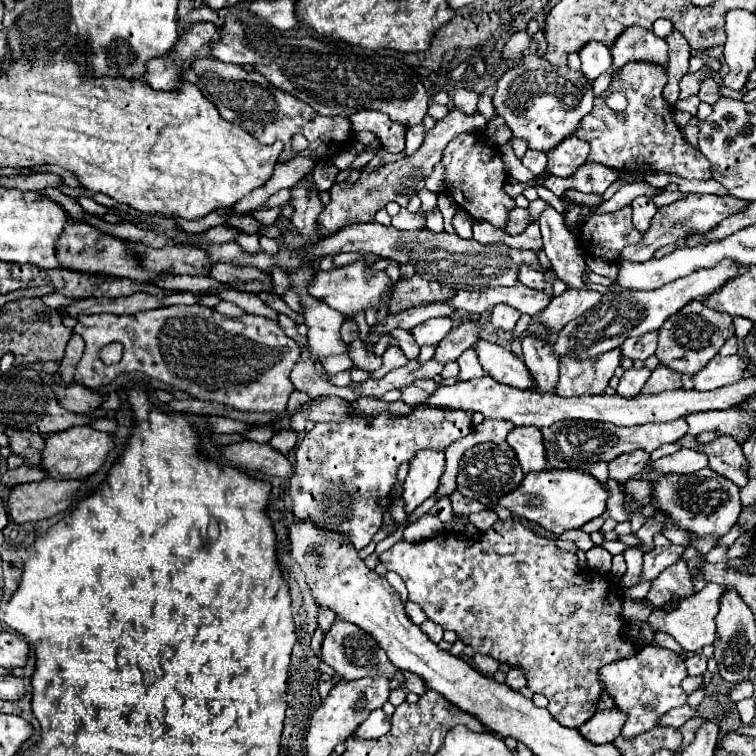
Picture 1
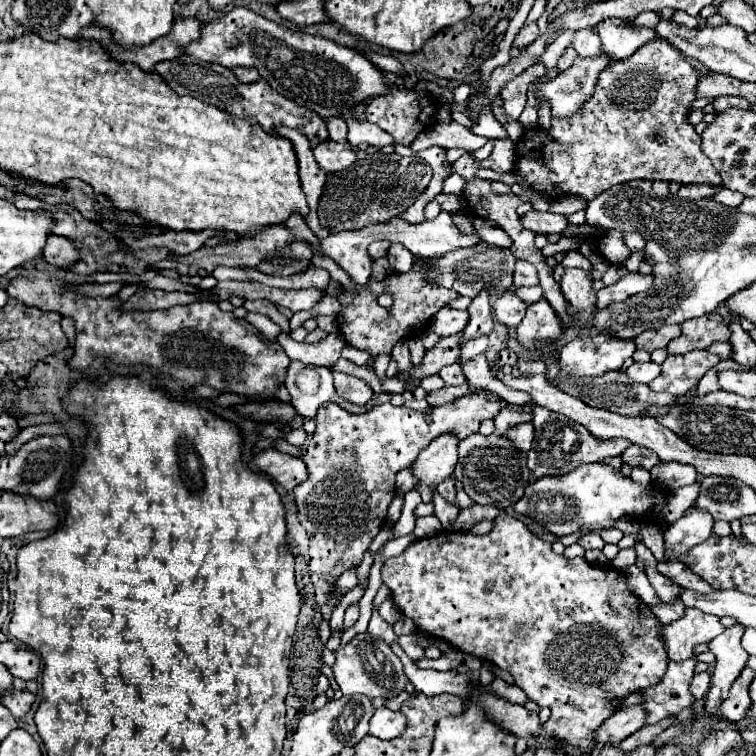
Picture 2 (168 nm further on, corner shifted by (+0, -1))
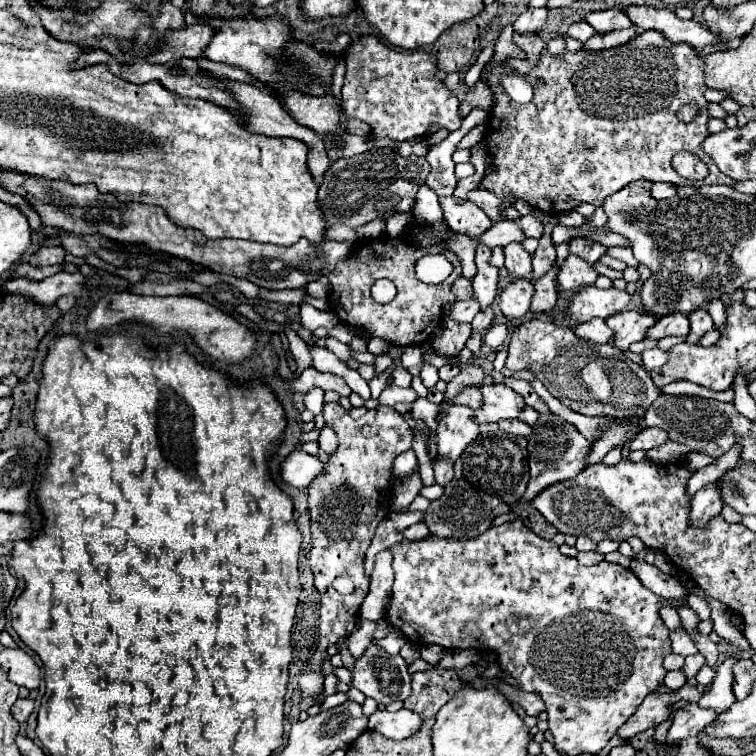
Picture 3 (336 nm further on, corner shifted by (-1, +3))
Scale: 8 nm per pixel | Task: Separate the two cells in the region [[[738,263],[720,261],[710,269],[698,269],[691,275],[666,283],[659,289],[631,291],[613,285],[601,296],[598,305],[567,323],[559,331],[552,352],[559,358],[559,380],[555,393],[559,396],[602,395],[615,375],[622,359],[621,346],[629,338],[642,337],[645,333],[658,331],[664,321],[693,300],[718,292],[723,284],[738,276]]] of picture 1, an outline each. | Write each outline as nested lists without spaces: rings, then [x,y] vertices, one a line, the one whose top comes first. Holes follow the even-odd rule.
[[[731,260],[720,261],[710,269],[698,269],[691,275],[666,283],[659,289],[631,291],[613,285],[601,296],[598,305],[567,323],[559,331],[552,352],[559,360],[573,355],[578,360],[595,361],[602,353],[620,349],[629,338],[642,337],[645,333],[658,331],[664,321],[693,300],[703,300],[705,296],[718,292],[723,284],[738,276],[738,263]]]
[[[621,348],[602,353],[595,361],[578,360],[573,355],[563,357],[555,393],[564,397],[604,394],[621,359]]]

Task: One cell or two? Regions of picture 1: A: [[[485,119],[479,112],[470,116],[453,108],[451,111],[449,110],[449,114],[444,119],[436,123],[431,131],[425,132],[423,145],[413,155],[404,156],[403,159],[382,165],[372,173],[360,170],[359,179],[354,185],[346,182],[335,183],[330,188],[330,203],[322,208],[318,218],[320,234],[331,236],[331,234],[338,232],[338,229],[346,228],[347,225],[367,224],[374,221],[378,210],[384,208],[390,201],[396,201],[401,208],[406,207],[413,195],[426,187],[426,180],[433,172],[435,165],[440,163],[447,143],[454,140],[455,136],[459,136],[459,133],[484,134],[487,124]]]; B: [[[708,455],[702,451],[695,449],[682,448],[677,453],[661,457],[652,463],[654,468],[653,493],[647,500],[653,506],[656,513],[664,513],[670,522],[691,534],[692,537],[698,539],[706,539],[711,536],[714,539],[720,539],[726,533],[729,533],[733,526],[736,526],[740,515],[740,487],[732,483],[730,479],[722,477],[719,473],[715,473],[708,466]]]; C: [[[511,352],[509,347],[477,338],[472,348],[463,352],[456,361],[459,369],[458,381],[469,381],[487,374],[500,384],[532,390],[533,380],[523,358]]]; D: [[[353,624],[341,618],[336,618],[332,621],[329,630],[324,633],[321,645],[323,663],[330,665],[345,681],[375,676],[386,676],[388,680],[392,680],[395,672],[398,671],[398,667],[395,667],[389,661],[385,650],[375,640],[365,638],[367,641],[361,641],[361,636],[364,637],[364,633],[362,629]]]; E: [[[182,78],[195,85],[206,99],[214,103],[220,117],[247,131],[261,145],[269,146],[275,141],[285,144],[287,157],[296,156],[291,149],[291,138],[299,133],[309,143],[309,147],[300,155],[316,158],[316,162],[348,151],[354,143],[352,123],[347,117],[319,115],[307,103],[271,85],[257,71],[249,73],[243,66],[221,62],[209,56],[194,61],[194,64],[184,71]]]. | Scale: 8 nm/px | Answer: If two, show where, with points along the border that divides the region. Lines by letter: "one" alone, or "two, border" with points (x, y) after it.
A: one
B: two, border (708, 466), (700, 468), (695, 472), (672, 472), (655, 476)
C: two, border (472, 347), (476, 353), (478, 363), (486, 373)
D: one
E: one

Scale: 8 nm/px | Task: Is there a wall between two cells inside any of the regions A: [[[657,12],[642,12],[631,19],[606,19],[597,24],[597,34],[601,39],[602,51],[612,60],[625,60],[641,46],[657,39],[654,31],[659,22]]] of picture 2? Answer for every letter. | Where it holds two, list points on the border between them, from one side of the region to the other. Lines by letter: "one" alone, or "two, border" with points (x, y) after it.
A: two, border (626, 20), (636, 25), (650, 27), (653, 30)

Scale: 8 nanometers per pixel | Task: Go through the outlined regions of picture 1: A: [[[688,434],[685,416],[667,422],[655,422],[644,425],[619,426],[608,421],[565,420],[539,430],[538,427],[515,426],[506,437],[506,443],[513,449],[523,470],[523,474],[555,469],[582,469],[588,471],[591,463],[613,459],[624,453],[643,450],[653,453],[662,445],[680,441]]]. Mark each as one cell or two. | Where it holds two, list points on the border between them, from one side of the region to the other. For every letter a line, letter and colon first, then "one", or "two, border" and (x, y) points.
A: two, border (541, 430), (544, 449), (548, 467)

